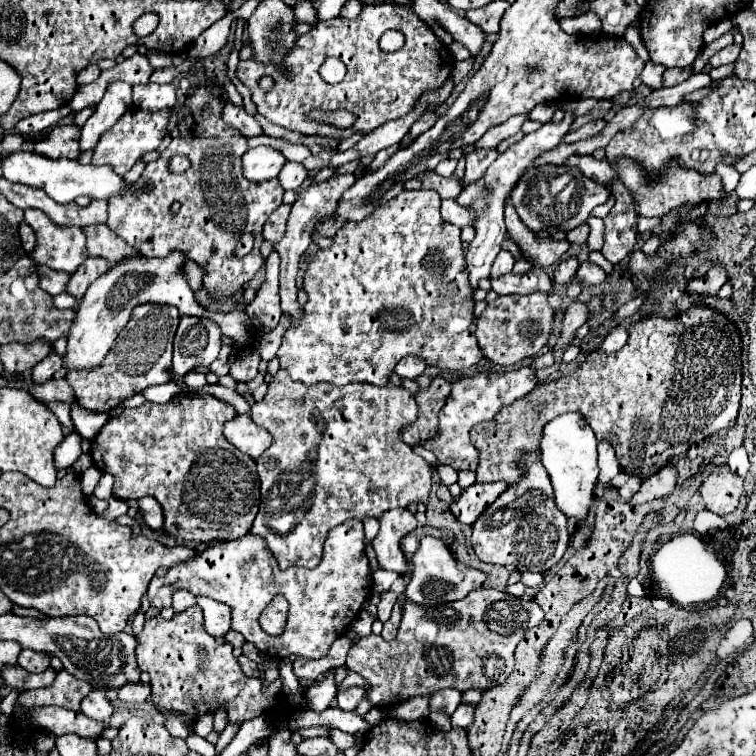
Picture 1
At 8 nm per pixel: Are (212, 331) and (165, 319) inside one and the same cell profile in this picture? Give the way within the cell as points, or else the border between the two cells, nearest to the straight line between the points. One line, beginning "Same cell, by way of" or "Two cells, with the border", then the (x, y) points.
Two cells, with the border (174, 379), (174, 376), (172, 375), (173, 369), (171, 368), (173, 363), (173, 340), (181, 316)

